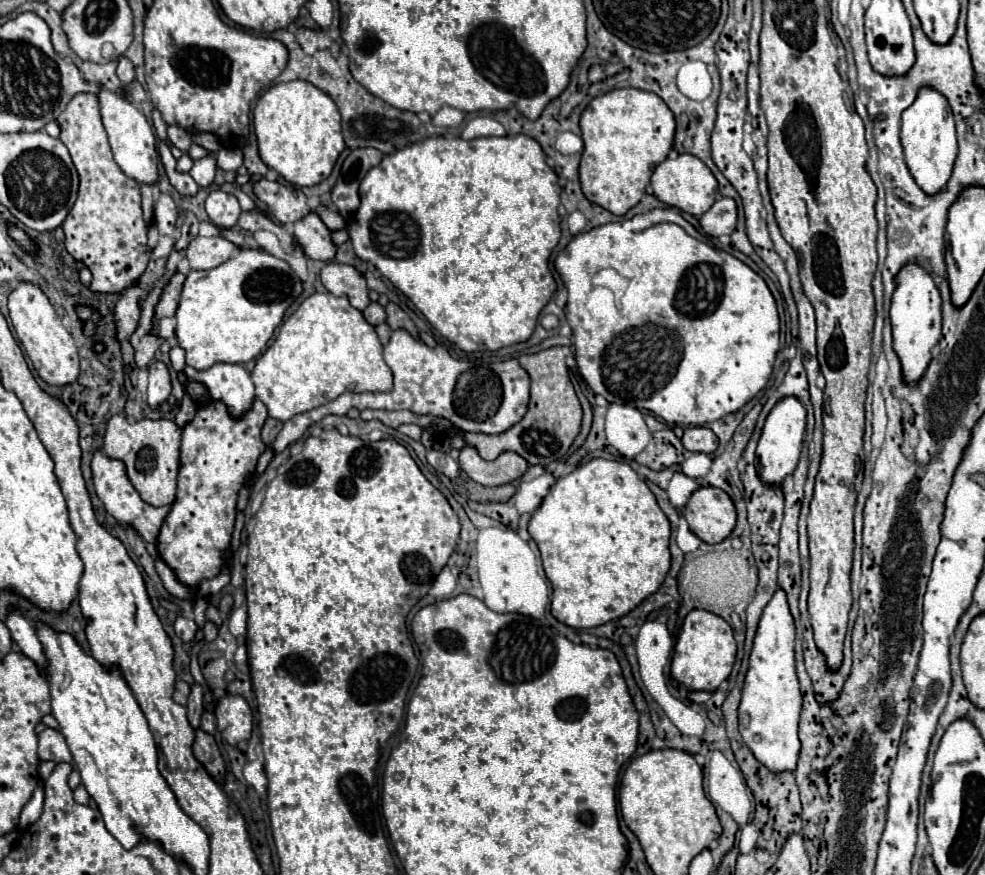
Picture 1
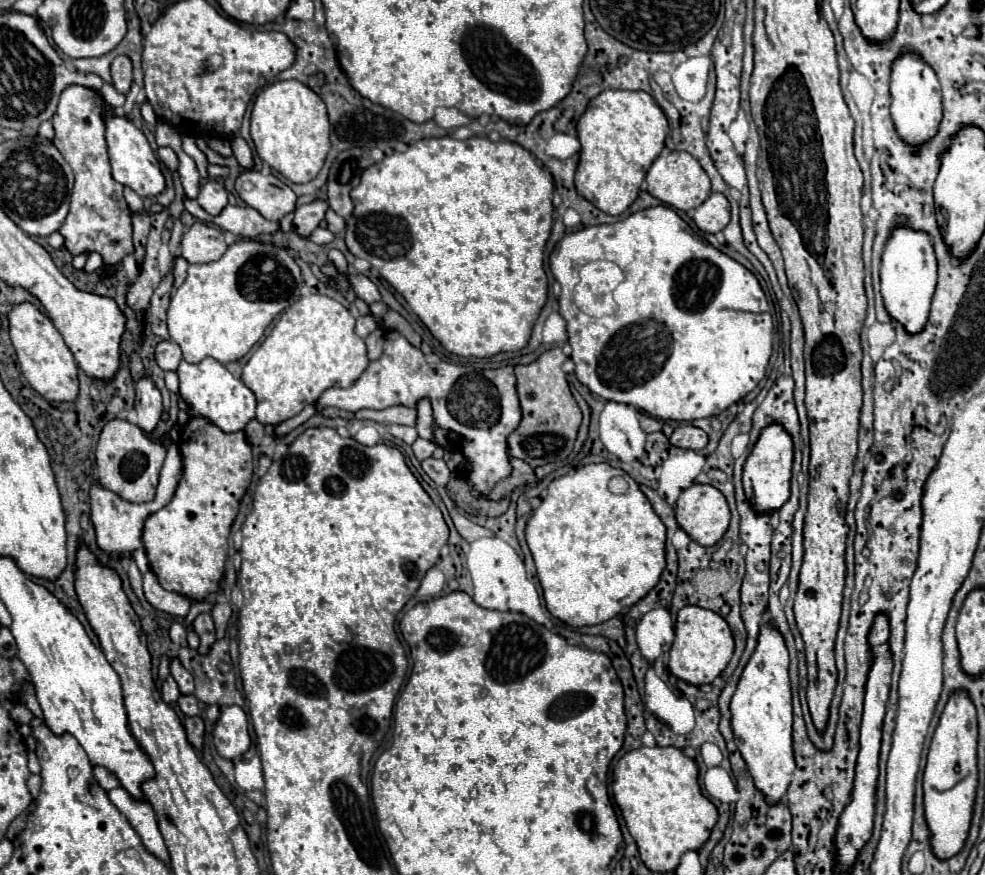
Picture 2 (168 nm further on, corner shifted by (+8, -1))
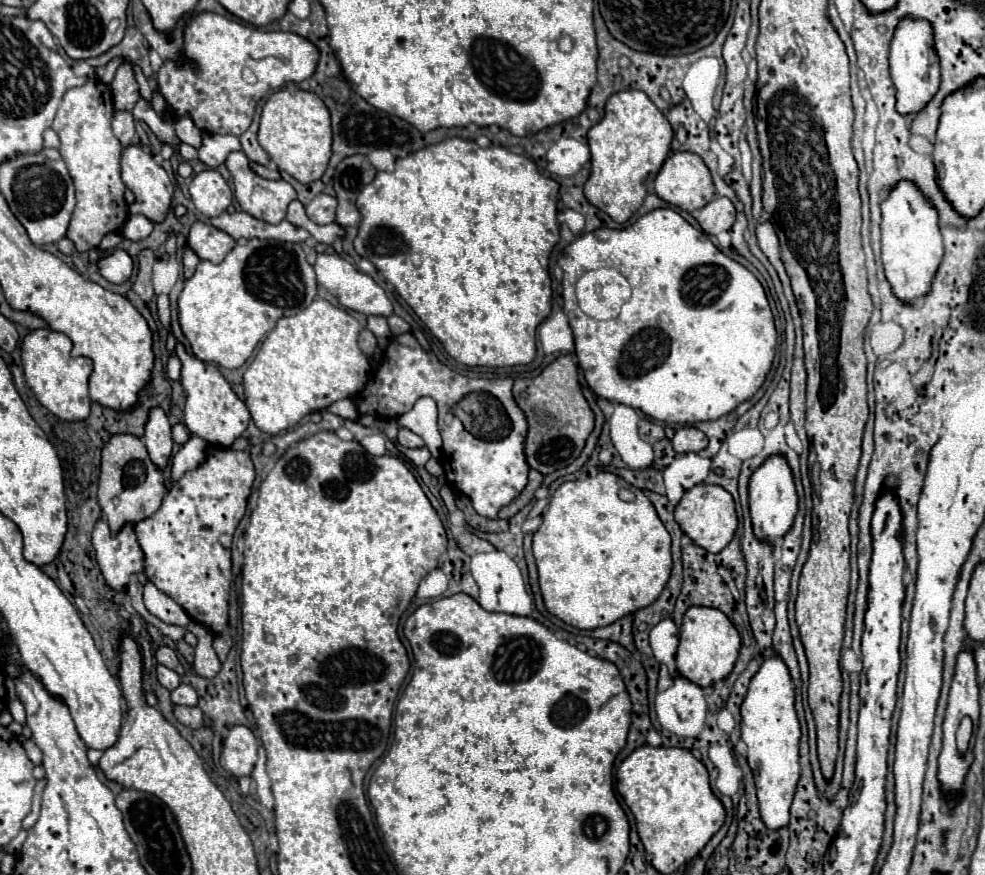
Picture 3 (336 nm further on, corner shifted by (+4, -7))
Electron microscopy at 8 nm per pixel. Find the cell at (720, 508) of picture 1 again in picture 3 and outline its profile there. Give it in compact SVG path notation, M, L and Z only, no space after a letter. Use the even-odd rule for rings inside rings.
M696 484L694 488L690 488L682 496L678 506L674 508L674 518L680 524L682 532L694 540L694 544L698 544L704 550L714 552L714 554L728 546L728 542L732 540L732 536L738 528L734 500L728 492L724 492L724 488L720 488L716 484Z

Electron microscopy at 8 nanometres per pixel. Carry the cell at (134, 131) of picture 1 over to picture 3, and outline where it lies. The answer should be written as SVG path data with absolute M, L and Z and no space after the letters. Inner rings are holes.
M128 146L124 148L124 154L122 154L122 180L126 184L126 188L130 188L136 196L134 204L128 208L130 214L142 214L146 216L150 222L164 222L166 220L166 214L170 212L170 206L172 206L172 192L174 192L174 186L166 174L166 170L154 162L154 158L144 152L142 146Z

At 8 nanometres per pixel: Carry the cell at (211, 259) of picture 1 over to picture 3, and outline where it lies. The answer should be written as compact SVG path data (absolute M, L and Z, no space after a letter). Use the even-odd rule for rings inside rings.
M194 222L188 234L188 246L202 258L214 264L220 264L224 256L236 246L236 240L230 238L226 232L214 228L212 224Z

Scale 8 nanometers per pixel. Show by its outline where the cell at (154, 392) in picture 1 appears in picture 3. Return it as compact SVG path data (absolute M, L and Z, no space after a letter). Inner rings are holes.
M154 408L150 410L150 420L146 424L146 434L144 434L144 444L148 448L148 454L152 458L152 462L156 464L156 468L160 472L166 470L170 454L172 454L172 434L170 434L170 422L168 416L164 414L164 410Z

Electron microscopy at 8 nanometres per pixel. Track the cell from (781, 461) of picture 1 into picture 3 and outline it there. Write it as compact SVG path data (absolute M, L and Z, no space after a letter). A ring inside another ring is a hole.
M772 456L752 474L750 480L750 514L756 538L766 544L774 544L778 538L784 538L786 532L792 528L796 512L798 512L798 496L790 466L782 456Z

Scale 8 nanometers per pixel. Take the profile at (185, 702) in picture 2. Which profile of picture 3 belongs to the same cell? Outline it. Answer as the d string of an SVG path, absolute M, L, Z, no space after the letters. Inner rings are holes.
M180 684L178 688L174 688L170 692L170 698L174 704L182 704L182 706L196 706L198 704L196 690L190 684Z

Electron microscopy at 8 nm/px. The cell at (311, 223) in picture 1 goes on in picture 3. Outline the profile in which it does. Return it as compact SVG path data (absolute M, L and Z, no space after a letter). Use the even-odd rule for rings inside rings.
M318 194L308 206L306 214L312 222L316 224L330 224L334 222L334 212L336 212L336 198L328 194Z

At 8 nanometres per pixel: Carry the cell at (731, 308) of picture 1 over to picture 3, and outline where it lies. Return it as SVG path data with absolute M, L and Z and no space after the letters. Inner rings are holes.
M672 208L652 210L652 212L644 214L642 218L638 218L632 226L625 226L622 229L598 228L594 232L580 234L560 254L558 264L560 264L560 268L564 272L562 279L563 310L564 314L568 316L568 320L570 320L570 328L574 332L576 356L578 356L578 362L582 364L582 372L586 376L588 386L598 396L602 396L602 398L606 398L610 402L618 402L618 404L626 404L626 406L632 406L636 410L642 410L646 416L650 416L654 420L678 422L678 424L694 424L694 422L702 422L702 420L716 420L716 418L720 418L724 414L730 414L732 410L736 410L738 404L742 404L744 400L752 398L754 392L764 384L766 374L771 369L774 360L778 334L776 334L772 310L770 309L762 284L758 282L758 278L748 268L744 268L742 264L738 264L732 258L728 258L726 254L722 254L702 230L696 230L694 226L690 226ZM602 266L612 266L612 268L620 270L620 274L624 274L626 280L632 286L632 298L622 306L622 312L620 312L618 320L594 320L594 318L586 316L578 308L578 302L576 302L574 288L576 288L576 282L578 282L578 270L580 272L588 272L588 270L602 268Z

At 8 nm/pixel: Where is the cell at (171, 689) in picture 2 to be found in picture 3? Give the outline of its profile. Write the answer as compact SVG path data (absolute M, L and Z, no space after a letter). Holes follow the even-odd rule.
M162 664L156 666L156 676L158 676L158 682L168 690L174 690L180 684L180 676L174 670L170 670L170 668L162 666Z

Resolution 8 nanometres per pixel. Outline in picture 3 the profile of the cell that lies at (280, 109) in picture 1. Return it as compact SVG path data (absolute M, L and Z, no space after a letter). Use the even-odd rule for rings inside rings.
M286 88L276 90L264 104L258 140L268 156L276 162L276 166L294 176L298 182L308 184L320 180L332 156L330 112L314 92L290 92Z

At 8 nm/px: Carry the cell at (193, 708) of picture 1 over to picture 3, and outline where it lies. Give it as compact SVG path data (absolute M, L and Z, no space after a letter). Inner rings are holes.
M160 646L160 648L156 650L156 660L158 660L160 664L164 664L164 666L176 670L180 676L184 674L184 668L182 668L182 664L180 664L180 660L178 660L178 656L176 656L176 652L174 652L172 648Z

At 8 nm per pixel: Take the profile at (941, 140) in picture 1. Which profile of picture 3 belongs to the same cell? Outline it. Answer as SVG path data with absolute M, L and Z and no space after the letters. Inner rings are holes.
M902 18L894 30L894 38L890 42L890 74L896 88L896 110L900 114L914 114L920 112L926 102L938 92L940 84L940 66L938 56L934 50L934 36L932 24L920 18Z

